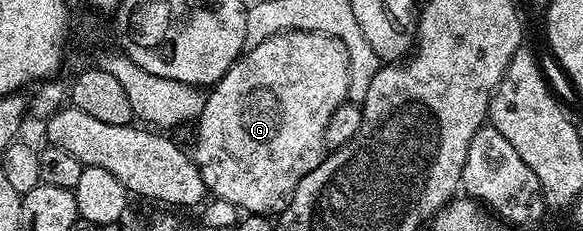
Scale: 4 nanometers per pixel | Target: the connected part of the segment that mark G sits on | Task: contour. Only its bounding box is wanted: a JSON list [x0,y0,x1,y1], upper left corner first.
[191,31,349,215]

